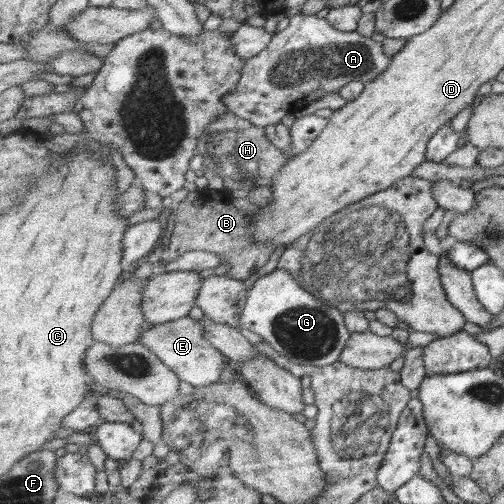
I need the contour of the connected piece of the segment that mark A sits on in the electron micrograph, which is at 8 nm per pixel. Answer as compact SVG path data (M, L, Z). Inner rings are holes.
M297 13L289 18L289 25L281 32L275 32L269 46L257 56L246 60L246 65L238 89L224 98L228 111L240 118L251 121L259 127L269 127L281 123L287 114L307 108L325 94L340 91L349 82L374 81L392 64L392 57L385 54L382 42L356 31L337 30L326 17Z

